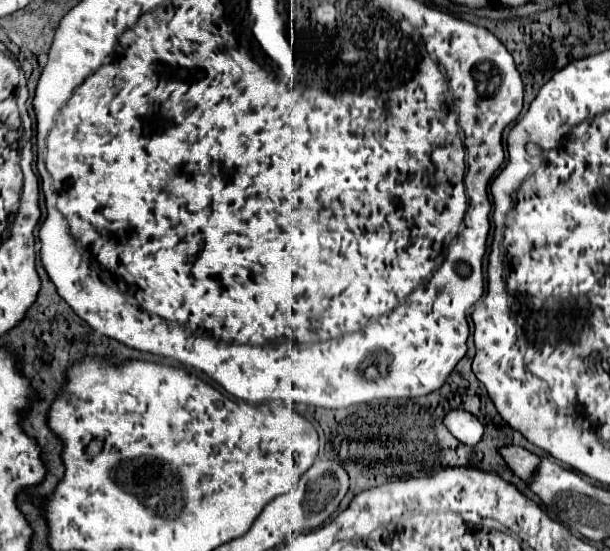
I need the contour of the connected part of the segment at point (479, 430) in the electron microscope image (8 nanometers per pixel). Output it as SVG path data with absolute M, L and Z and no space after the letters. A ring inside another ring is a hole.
M463 409L449 411L445 417L445 425L465 445L477 445L483 437L483 423Z

